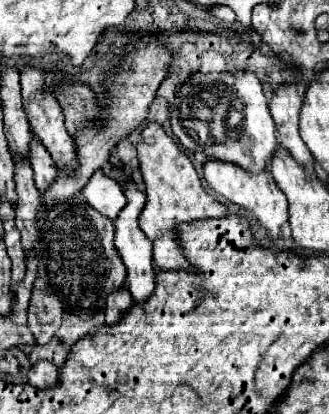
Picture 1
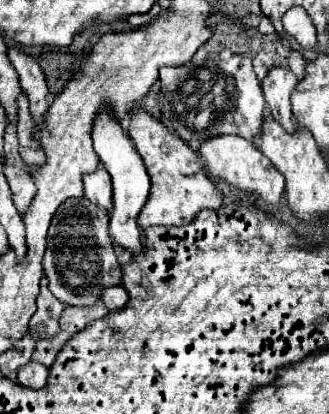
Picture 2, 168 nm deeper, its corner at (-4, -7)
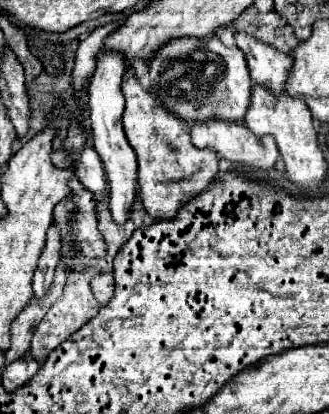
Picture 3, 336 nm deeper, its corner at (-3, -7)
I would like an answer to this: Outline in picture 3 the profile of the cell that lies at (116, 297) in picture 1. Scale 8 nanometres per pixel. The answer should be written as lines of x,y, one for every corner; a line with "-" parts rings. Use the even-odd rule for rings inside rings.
102,273
92,279
92,293
100,305
106,305
114,295
114,277
112,273

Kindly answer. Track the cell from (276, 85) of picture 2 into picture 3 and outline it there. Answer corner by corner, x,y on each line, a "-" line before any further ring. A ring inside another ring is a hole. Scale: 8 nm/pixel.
236,33
236,43
244,51
250,77
256,85
266,87
276,97
284,91
284,83
288,79
288,73
292,69
292,55
286,55
270,45
264,45
244,33

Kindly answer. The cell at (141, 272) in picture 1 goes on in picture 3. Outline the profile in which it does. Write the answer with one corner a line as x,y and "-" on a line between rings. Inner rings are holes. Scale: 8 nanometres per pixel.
104,55
96,57
96,71
92,75
92,83
88,87
88,119
92,131
92,147
100,155
108,185
110,185
110,213
116,225
124,225
130,217
132,205
138,195
138,161
136,153
126,141
122,129
122,111
124,111
124,95
122,95
122,77
124,77
124,61
120,55

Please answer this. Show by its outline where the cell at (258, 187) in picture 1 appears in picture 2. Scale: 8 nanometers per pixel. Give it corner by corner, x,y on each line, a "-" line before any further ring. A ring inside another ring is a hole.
217,135
209,141
203,141
199,147
199,153
205,159
205,167
211,177
215,179
225,179
229,185
235,185
243,191
253,191
261,201
279,205
281,203
281,193
285,189
285,179
283,175
265,159
265,155
247,139
241,139
237,135

